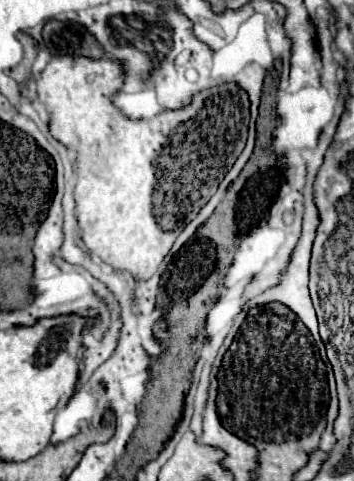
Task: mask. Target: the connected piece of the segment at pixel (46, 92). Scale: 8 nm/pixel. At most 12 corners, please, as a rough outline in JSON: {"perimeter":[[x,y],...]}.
{"perimeter":[[119,60],[37,96],[79,154],[83,242],[155,274],[247,142],[237,82],[133,120]]}

